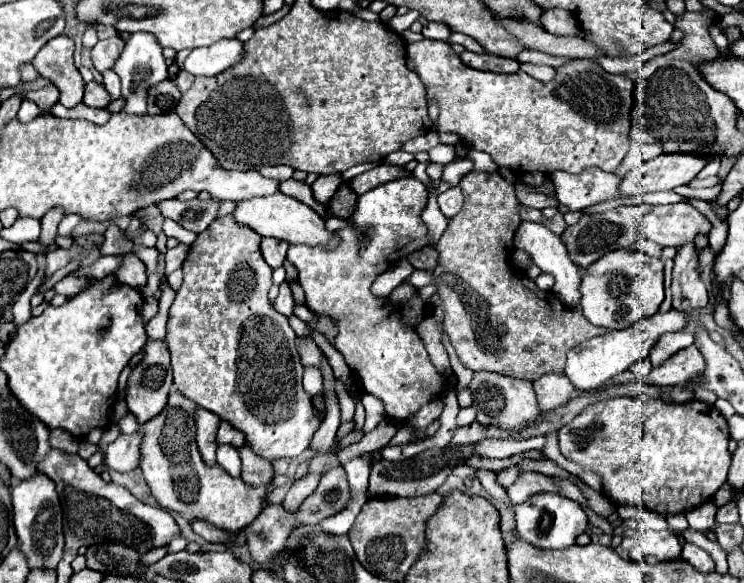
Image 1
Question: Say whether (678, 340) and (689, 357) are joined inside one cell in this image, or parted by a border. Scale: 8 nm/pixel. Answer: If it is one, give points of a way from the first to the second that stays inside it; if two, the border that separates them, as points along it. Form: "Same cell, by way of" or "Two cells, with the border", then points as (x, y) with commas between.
Two cells, with the border (653, 367), (659, 368), (676, 352), (681, 352), (684, 348), (694, 344)

